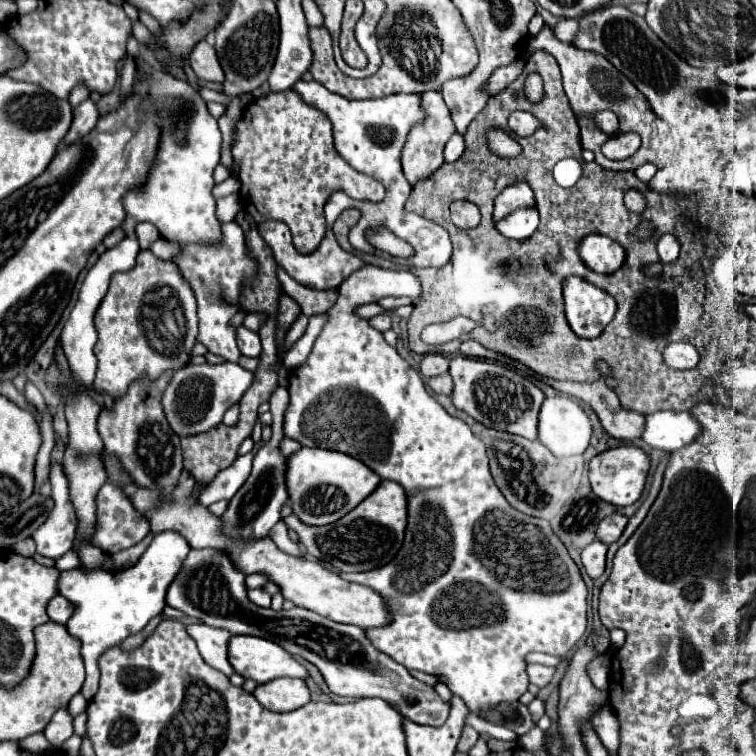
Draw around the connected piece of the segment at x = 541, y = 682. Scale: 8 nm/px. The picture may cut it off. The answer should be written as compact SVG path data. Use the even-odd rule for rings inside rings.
M529 665L527 667L529 681L537 687L545 687L551 681L553 673L555 673L555 667L545 667L545 665Z

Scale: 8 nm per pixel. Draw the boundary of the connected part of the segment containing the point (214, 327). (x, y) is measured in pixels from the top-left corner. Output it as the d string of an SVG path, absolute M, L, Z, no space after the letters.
M231 221L223 225L223 243L215 247L205 245L183 245L183 255L175 259L179 269L183 271L185 279L191 283L191 289L199 303L199 337L211 353L225 357L227 361L237 361L241 357L237 349L235 329L227 325L231 315L239 311L239 291L245 279L257 273L257 263L249 257L245 247L245 237L241 227Z

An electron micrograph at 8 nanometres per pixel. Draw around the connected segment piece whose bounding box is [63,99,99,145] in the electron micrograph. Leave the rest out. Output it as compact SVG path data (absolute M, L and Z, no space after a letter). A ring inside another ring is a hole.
M91 99L81 101L81 103L73 109L73 123L71 123L71 129L69 129L63 145L69 145L69 143L73 143L75 139L87 135L87 133L91 131L91 127L95 127L97 119L99 119L97 105L95 105Z

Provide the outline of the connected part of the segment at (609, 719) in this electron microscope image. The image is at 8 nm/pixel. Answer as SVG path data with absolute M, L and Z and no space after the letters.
M605 705L593 719L591 719L597 735L601 737L603 745L607 747L609 753L617 753L617 747L619 747L619 725L617 725L617 719L611 711L609 705Z

